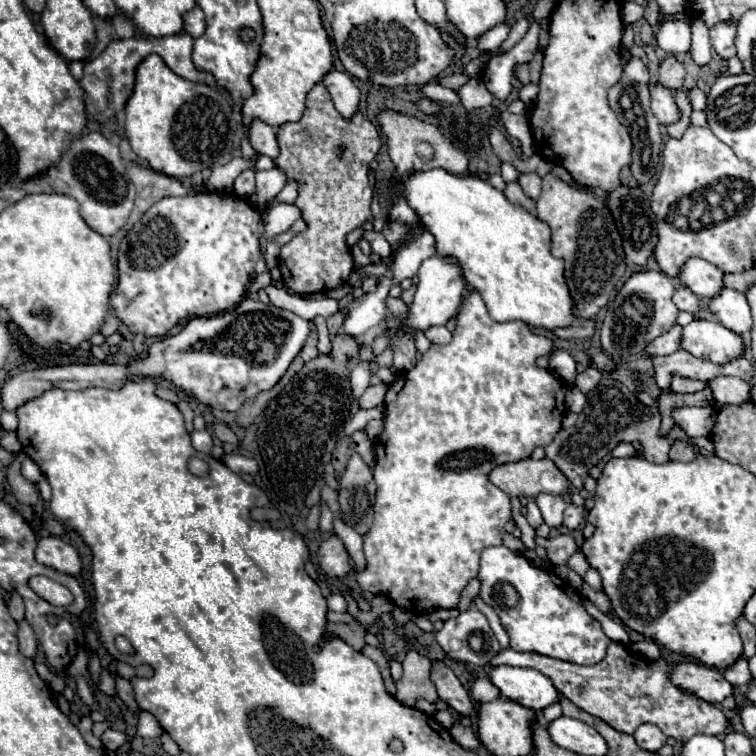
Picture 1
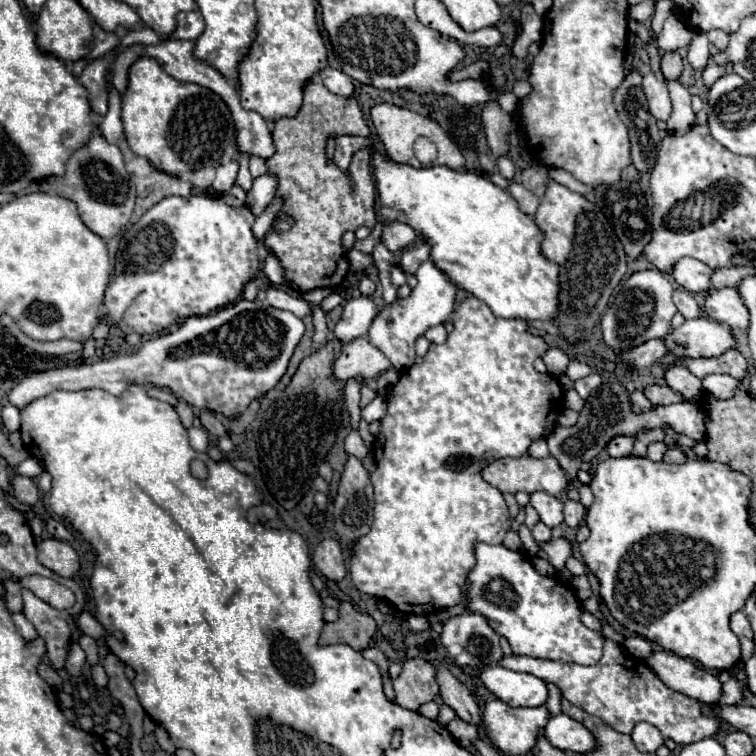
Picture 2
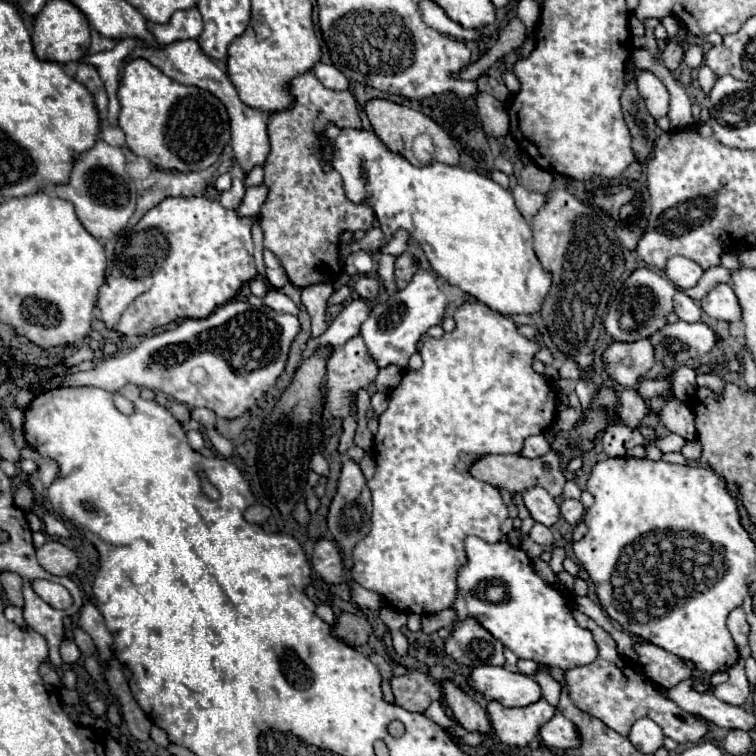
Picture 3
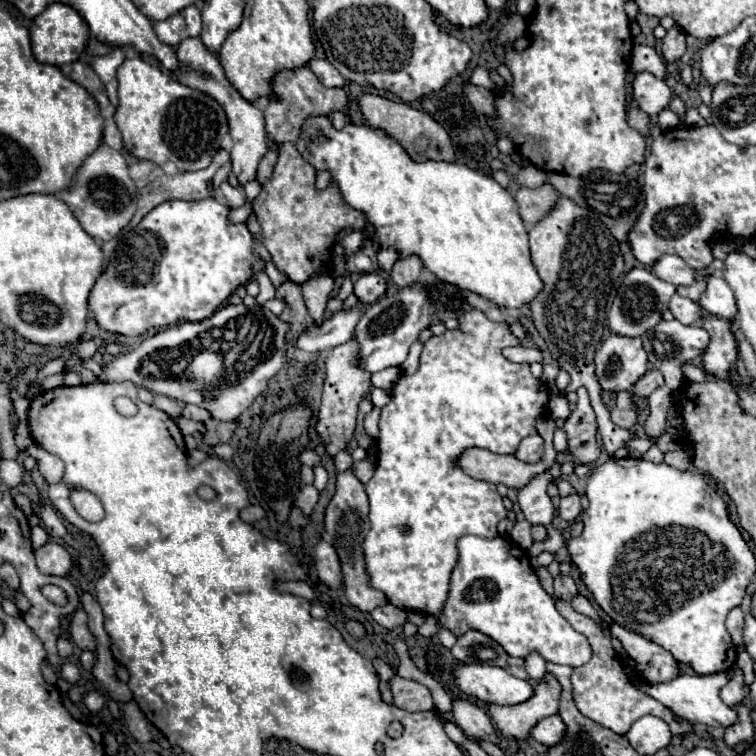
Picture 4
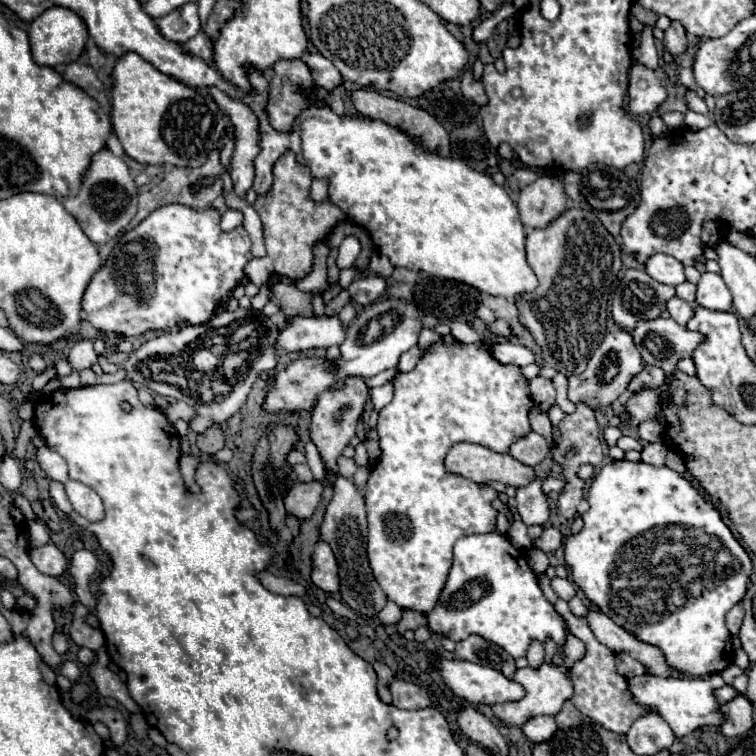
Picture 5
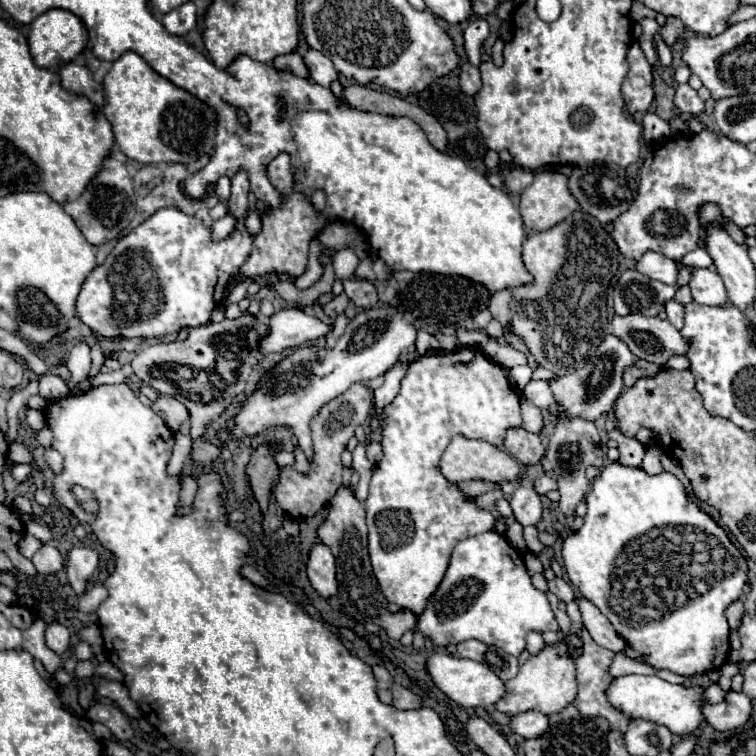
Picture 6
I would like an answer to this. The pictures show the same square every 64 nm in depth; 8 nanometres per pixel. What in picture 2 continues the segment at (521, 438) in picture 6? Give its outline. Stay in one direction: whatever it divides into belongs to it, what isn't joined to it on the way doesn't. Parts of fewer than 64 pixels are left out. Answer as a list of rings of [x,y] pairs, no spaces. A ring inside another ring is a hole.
[[[538,438],[538,440],[534,440],[532,444],[530,444],[530,448],[528,448],[528,456],[532,456],[532,458],[544,458],[544,456],[548,456],[550,452],[548,452],[548,446],[546,446],[546,440],[544,438]]]

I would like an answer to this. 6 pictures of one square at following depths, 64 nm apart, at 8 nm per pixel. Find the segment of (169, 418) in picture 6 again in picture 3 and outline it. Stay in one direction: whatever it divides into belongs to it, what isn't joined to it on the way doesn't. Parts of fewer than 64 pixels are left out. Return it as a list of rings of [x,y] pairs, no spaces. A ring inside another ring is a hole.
[[[192,408],[192,410],[190,410],[190,416],[192,416],[194,420],[198,420],[200,424],[208,426],[208,428],[214,428],[216,416],[214,416],[214,412],[208,410],[208,408]]]

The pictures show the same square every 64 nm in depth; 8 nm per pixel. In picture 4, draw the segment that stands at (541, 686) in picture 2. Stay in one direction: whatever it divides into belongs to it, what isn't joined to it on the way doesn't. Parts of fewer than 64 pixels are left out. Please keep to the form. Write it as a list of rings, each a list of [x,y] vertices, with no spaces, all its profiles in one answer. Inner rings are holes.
[[[454,664],[450,674],[456,686],[486,704],[520,704],[532,696],[532,684],[490,664]]]

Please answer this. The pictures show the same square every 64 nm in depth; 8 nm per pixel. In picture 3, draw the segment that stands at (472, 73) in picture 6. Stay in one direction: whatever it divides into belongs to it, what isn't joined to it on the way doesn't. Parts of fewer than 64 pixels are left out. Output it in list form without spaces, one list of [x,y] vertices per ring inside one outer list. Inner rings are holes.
[[[478,92],[474,98],[476,98],[478,116],[484,124],[484,130],[492,136],[506,136],[508,134],[508,116],[506,116],[504,104],[488,92]]]

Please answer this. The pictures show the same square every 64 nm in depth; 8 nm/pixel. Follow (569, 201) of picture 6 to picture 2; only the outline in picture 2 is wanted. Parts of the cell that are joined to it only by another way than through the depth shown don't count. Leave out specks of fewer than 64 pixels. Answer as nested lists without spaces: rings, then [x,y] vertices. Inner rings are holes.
[[[516,182],[510,184],[508,192],[514,196],[514,200],[518,202],[520,210],[522,210],[524,214],[528,214],[528,216],[534,216],[534,214],[536,214],[536,208],[538,208],[538,204],[540,204],[540,198],[538,198],[538,196],[534,196],[534,194],[528,192],[522,184],[516,184]]]

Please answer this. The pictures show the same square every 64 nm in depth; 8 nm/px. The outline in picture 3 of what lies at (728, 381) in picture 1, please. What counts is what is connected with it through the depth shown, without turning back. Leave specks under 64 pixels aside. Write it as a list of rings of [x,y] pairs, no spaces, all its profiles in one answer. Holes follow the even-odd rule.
[[[698,374],[696,376],[696,384],[698,386],[706,386],[706,388],[720,388],[720,384],[724,384],[724,382],[714,374]]]

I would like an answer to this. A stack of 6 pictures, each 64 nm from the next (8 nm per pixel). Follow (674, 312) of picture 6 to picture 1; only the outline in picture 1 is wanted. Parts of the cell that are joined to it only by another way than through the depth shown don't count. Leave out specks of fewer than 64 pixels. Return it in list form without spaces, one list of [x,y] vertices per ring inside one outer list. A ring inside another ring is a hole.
[[[678,288],[674,292],[674,304],[678,306],[678,310],[684,310],[684,312],[690,312],[690,314],[698,314],[698,296],[692,294],[688,288]]]

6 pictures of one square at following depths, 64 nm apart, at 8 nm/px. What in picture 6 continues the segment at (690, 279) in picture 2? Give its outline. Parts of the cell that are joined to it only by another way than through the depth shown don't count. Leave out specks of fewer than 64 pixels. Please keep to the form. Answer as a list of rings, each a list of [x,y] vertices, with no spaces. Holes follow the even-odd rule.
[[[646,252],[638,262],[636,270],[652,280],[660,280],[664,284],[674,284],[678,276],[678,266],[674,260],[666,258],[660,252]]]

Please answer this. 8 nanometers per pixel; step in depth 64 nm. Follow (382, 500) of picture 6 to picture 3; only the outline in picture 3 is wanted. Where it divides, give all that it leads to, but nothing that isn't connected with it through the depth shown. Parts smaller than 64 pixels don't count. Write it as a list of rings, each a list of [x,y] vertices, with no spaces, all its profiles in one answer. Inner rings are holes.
[[[466,302],[462,304],[456,314],[456,328],[452,332],[446,332],[442,338],[426,338],[424,346],[420,350],[422,354],[422,368],[420,370],[412,370],[406,372],[400,380],[400,384],[392,390],[390,394],[390,404],[388,408],[380,414],[380,428],[374,440],[374,454],[376,454],[376,474],[372,480],[368,480],[368,488],[372,490],[372,530],[370,534],[360,540],[360,544],[356,544],[354,548],[354,568],[352,568],[352,576],[354,580],[364,586],[366,590],[374,590],[378,594],[382,594],[386,598],[386,602],[406,614],[438,614],[446,608],[452,606],[454,598],[456,598],[456,574],[460,570],[460,566],[466,560],[464,554],[464,538],[466,536],[478,536],[486,542],[498,542],[502,538],[500,532],[500,524],[508,518],[508,506],[504,504],[498,488],[476,480],[474,476],[468,474],[468,462],[474,462],[476,458],[480,458],[482,454],[518,454],[522,450],[522,442],[532,436],[532,434],[540,434],[544,432],[544,428],[548,428],[554,418],[556,418],[556,388],[550,386],[550,382],[536,374],[532,370],[532,358],[538,350],[538,344],[526,340],[524,336],[518,334],[516,324],[510,322],[508,318],[502,318],[500,314],[492,312],[488,306],[484,304],[476,304],[476,302]]]

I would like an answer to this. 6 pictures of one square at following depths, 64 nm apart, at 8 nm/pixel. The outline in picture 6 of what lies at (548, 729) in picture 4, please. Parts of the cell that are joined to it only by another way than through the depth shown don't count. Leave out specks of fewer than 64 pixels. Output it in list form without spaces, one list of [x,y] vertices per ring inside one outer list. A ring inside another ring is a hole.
[[[526,710],[510,716],[510,728],[522,738],[536,738],[544,728],[548,728],[548,716],[536,710]]]

